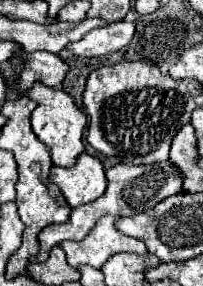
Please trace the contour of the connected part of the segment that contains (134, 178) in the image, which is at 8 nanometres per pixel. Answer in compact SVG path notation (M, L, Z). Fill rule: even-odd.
M163 161L163 163L149 163L149 165L125 165L125 163L119 163L119 165L113 165L111 169L105 171L107 173L107 191L93 203L81 207L81 209L73 209L71 211L71 217L69 217L69 223L61 223L61 225L51 225L51 227L45 227L41 233L39 233L39 253L33 257L33 263L39 263L39 261L45 261L49 257L49 251L53 245L59 245L61 241L65 239L75 239L75 241L81 241L91 229L93 225L97 223L99 217L103 215L117 215L117 217L131 217L131 215L137 215L137 213L143 213L143 211L149 211L153 209L157 203L161 203L163 199L175 195L175 193L181 193L181 185L183 185L183 177L181 173L175 171L173 163L169 161Z

